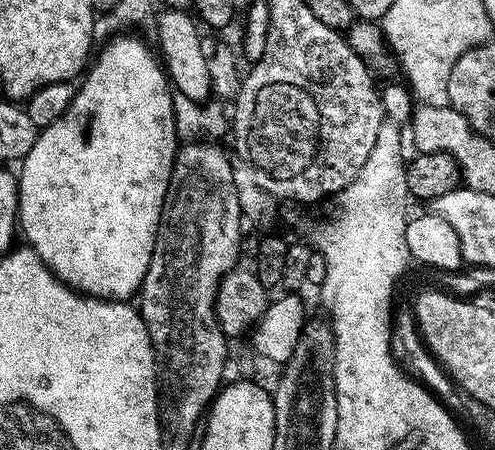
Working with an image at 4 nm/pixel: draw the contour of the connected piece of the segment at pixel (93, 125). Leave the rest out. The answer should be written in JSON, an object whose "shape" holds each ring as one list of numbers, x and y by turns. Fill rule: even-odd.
{"shape":[[120,33,115,36,111,41,105,42,104,47,95,52,94,58,91,60,90,66,87,68,86,74,83,76,84,84,77,86,75,88,75,95,69,103,69,107,64,113,62,113,58,118,53,121,53,123,43,128,39,132,37,140,34,141,34,147,30,149,29,155,26,156,22,162,19,164,20,171,18,170,18,182,20,184,20,213,18,216,18,227,25,235,27,246,31,247,35,251,36,255,40,260,53,271,57,277,59,277,66,286,72,288,74,291,79,291,81,295,88,295,92,299,107,299,109,301,128,301,133,298,139,292,140,287,144,284,144,278,146,277,146,269,150,269,150,257,154,253,154,241,156,240,156,234,160,228,160,214,164,208,164,198,168,192,168,186,170,185,170,177,172,176,172,170,174,169,174,161,176,160,176,153,178,150,178,138,175,129,175,105,173,103,174,91,170,86,170,79,166,74,161,60,158,58,157,52,152,51,143,43,140,39,135,39,135,34,132,33]]}

